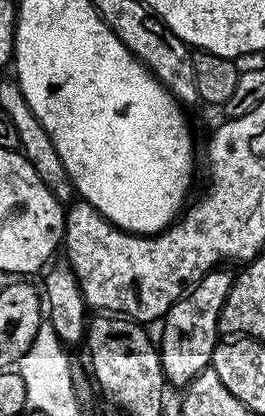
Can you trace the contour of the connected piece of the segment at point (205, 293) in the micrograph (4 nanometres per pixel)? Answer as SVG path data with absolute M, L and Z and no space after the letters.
M220 267L209 271L195 285L192 285L179 300L174 301L166 317L162 318L163 334L157 337L157 348L164 378L178 387L186 387L194 377L201 375L211 364L215 346L221 340L219 312L223 301L229 295L233 273L230 268Z

